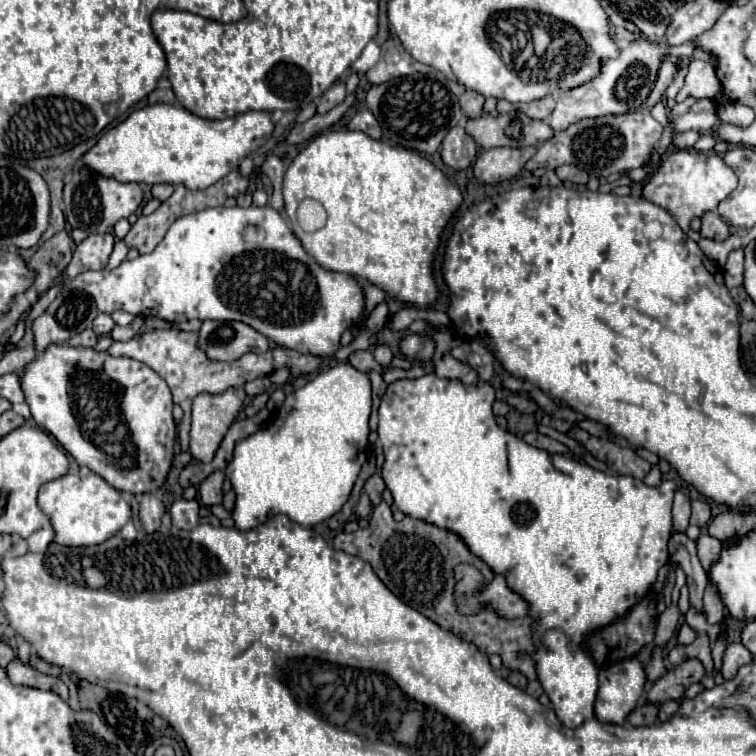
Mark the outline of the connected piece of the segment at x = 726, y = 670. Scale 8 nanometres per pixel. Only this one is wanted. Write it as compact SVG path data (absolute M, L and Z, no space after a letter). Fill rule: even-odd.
M733 643L725 649L725 655L723 655L723 667L721 667L721 675L725 681L733 679L739 671L739 667L751 663L755 657L741 645L741 643Z

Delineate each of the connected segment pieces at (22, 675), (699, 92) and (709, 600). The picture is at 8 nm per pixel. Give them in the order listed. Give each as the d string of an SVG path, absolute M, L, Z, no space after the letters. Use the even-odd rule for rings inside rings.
M15 657L9 665L7 665L7 675L15 685L27 685L27 687L35 687L35 689L53 689L57 683L61 683L59 679L51 677L51 675L43 675L37 669L25 665L19 657Z
M693 59L689 63L689 73L685 77L685 85L677 93L677 101L683 101L687 97L697 97L697 99L715 97L719 87L721 87L721 83L715 75L715 69L705 61Z
M711 585L705 589L705 615L709 623L717 623L723 617L723 603Z

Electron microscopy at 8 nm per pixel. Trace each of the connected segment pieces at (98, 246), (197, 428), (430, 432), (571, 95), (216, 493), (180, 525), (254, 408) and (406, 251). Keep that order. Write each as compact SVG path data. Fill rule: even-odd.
M113 233L89 235L73 251L73 259L67 265L65 275L69 279L73 279L75 275L81 275L83 271L101 271L101 269L105 269L113 247L115 247Z
M231 387L219 395L199 393L193 399L193 421L191 421L191 445L193 459L209 463L227 433L229 425L237 417L245 401L241 387Z
M427 373L427 375L417 377L417 379L397 379L397 381L393 381L387 387L387 391L385 391L383 399L381 399L381 405L379 405L379 429L377 431L379 431L379 443L381 443L383 455L385 455L385 463L383 463L383 473L381 475L385 479L387 489L393 495L395 507L401 513L411 515L415 519L423 519L423 521L433 523L433 525L437 525L441 529L447 529L447 531L455 531L477 557L481 557L495 573L505 575L509 587L529 601L529 605L531 605L529 615L537 617L539 619L537 629L545 631L545 635L543 635L543 639L539 643L539 651L535 653L539 681L541 681L545 693L549 695L559 721L567 729L575 729L583 721L593 717L593 703L595 703L597 683L599 683L597 681L597 667L593 665L591 657L583 649L583 637L587 633L593 633L599 627L609 625L615 619L623 617L639 599L643 599L647 595L647 591L651 589L651 585L657 579L659 569L669 561L667 541L669 541L669 535L671 535L671 505L673 505L673 493L675 493L677 487L675 487L673 481L663 481L661 487L649 487L649 485L645 485L639 479L637 479L637 485L635 485L633 477L627 477L627 475L613 477L613 475L597 471L597 469L585 463L581 464L573 458L569 459L561 455L552 455L551 457L547 451L531 447L523 439L515 437L515 435L508 431L503 431L495 423L495 415L493 415L493 409L491 409L493 401L495 401L495 389L493 389L491 383L463 385L463 383L455 383L455 379L439 379L433 373Z
M643 37L635 43L625 45L617 59L611 59L603 65L603 71L599 73L597 79L593 79L591 83L581 85L577 89L569 89L569 91L559 93L557 107L549 119L549 125L553 127L555 133L559 133L559 131L565 131L569 125L573 125L581 119L587 119L587 117L619 115L619 113L627 113L627 111L641 107L641 103L647 99L647 95L653 89L657 69L659 69L659 63L663 61L663 57L671 57L671 55L687 57L695 49L697 49L695 41L683 43L679 47L667 47L667 43L649 43Z
M215 471L199 485L199 499L201 499L203 505L211 507L211 505L219 505L221 503L223 479L225 479L225 473L223 471Z
M177 499L171 505L171 519L177 529L191 531L199 524L199 502L195 499Z
M268 392L263 393L263 395L257 395L257 397L255 397L255 399L251 401L251 403L244 407L244 414L247 417L251 417L256 414L259 410L266 406L269 396L270 395Z
M327 130L315 135L285 171L283 197L297 239L321 267L365 279L403 305L427 309L439 299L439 285L433 277L431 263L441 243L441 233L453 219L455 211L463 205L463 193L455 181L417 151L385 145L361 131ZM303 197L321 201L329 213L327 225L315 233L303 233L297 225L295 213Z

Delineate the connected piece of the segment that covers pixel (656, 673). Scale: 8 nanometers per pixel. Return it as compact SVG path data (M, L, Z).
M659 647L653 649L653 657L651 661L645 665L645 671L647 671L647 683L655 683L657 679L661 679L665 673L667 673L667 667L663 663L663 651Z

